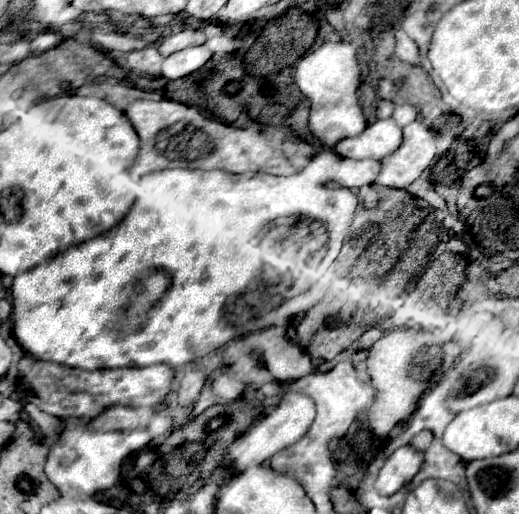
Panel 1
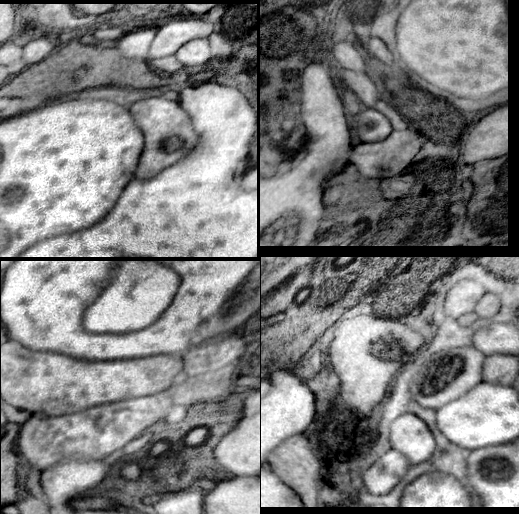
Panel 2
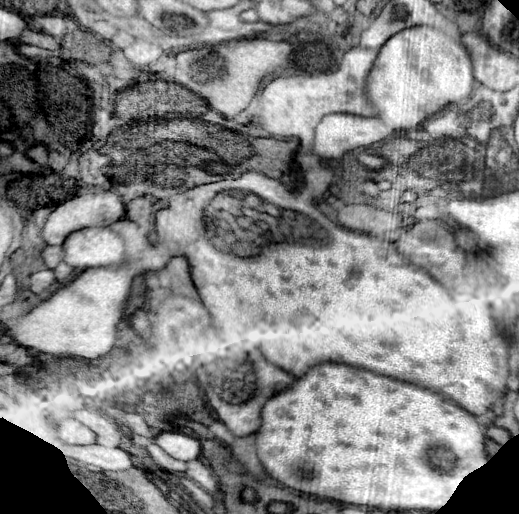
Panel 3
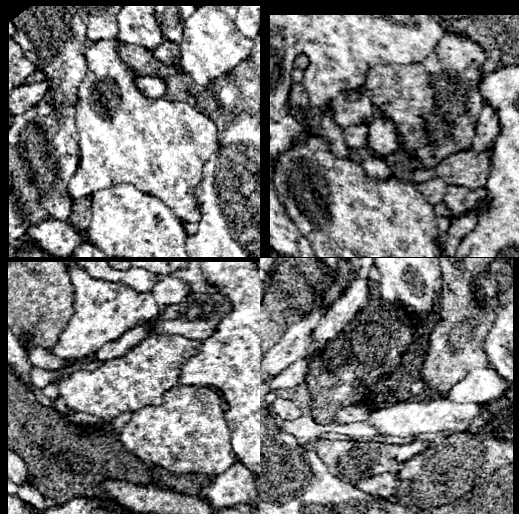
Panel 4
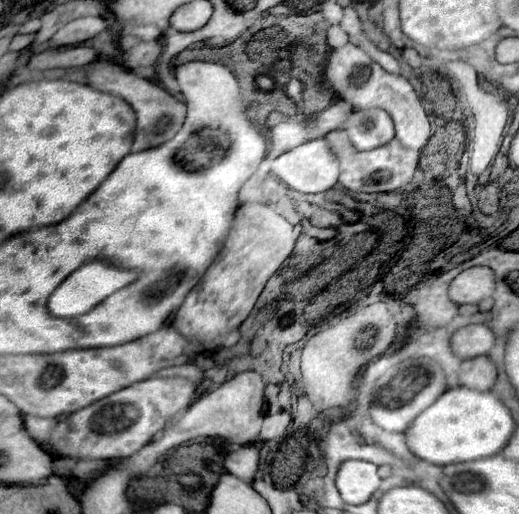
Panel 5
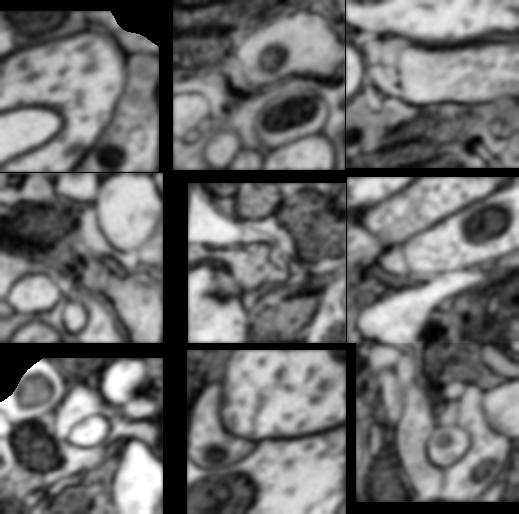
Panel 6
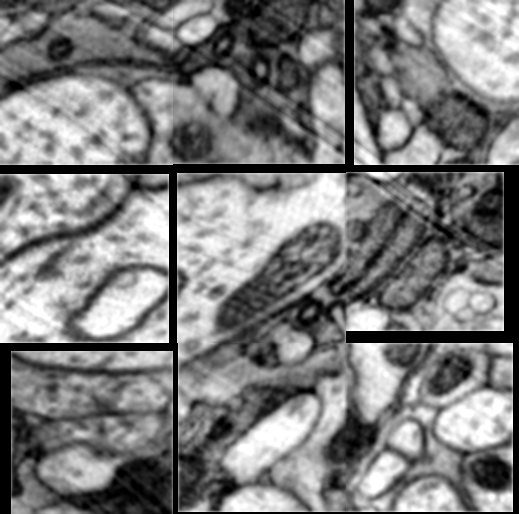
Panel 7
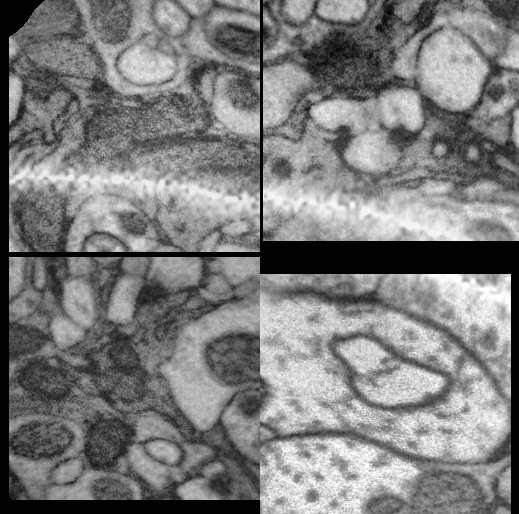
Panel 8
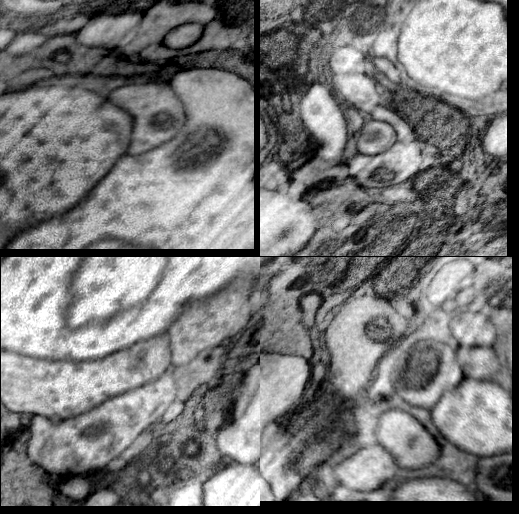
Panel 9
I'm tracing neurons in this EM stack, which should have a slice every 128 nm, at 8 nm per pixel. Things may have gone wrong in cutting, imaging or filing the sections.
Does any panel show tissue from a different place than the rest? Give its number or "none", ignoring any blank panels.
4

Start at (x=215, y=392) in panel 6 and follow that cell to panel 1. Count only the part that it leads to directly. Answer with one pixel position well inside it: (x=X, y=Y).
(x=174, y=136)

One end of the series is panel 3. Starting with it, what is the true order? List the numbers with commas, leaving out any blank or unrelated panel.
3, 1, 7, 2, 9, 8, 6, 5

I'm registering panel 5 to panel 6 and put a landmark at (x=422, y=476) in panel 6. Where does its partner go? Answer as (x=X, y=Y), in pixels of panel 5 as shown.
(x=413, y=123)

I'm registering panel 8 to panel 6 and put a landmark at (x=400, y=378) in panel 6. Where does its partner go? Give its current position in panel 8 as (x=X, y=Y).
(x=75, y=324)

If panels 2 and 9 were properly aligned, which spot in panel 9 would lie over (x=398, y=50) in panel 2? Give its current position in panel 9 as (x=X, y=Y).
(x=406, y=62)

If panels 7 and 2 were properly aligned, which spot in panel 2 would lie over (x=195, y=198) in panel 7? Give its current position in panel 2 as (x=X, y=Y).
(x=181, y=191)

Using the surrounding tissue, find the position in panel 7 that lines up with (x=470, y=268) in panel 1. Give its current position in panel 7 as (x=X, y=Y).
(x=451, y=263)

